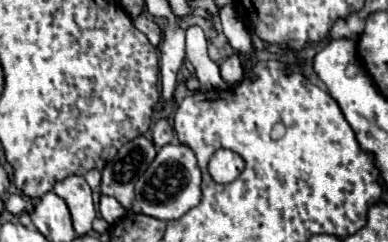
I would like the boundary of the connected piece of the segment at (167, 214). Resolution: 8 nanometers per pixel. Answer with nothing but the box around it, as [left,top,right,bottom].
[136,142,202,220]

